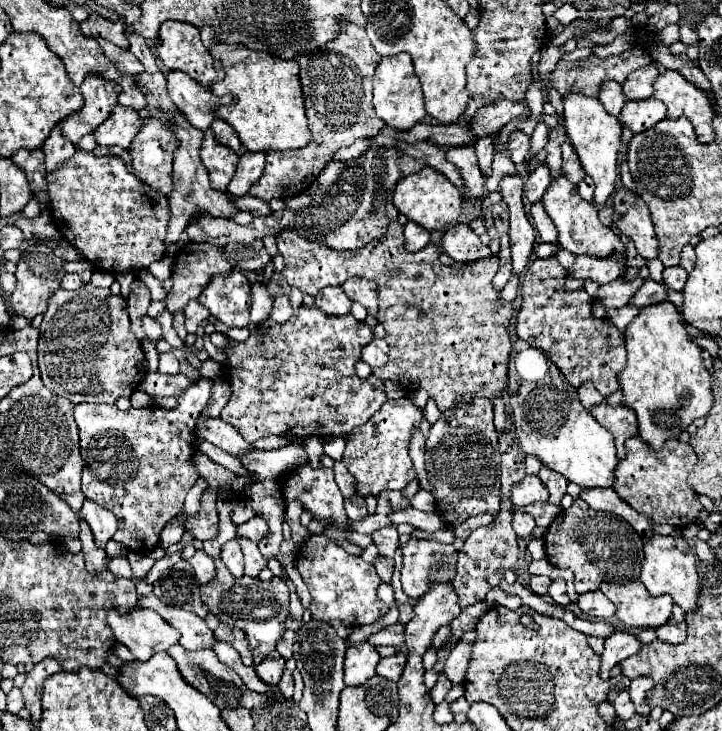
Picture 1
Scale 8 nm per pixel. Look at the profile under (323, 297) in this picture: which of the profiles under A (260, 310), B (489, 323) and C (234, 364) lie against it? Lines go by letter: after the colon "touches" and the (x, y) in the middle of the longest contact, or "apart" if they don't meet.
A: apart
B: touches (326, 286)
C: touches (329, 314)

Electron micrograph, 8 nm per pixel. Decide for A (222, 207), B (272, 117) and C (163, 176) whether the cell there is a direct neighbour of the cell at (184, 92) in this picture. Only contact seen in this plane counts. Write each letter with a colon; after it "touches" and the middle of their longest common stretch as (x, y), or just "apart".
A: touches (191, 124)
B: touches (223, 105)
C: apart

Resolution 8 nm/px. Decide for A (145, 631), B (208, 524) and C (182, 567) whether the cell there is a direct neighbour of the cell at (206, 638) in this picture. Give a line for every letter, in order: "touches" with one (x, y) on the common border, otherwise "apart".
A: touches (163, 619)
B: apart
C: touches (177, 607)

